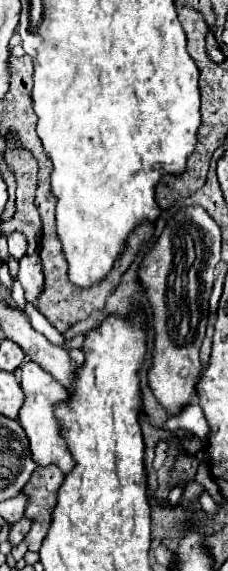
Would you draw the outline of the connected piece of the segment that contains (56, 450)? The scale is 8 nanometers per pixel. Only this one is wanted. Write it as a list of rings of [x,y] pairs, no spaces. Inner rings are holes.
[[[25,363],[23,367],[23,381],[21,381],[21,389],[25,393],[25,403],[19,411],[19,425],[25,429],[27,439],[31,443],[31,455],[33,461],[37,465],[59,465],[59,469],[63,473],[67,473],[67,469],[71,467],[71,453],[67,453],[67,445],[63,445],[63,441],[59,441],[59,433],[55,433],[55,415],[53,415],[53,405],[55,401],[63,401],[67,399],[67,389],[63,385],[59,385],[59,381],[55,381],[55,377],[51,377],[51,373],[43,371],[39,365]]]

